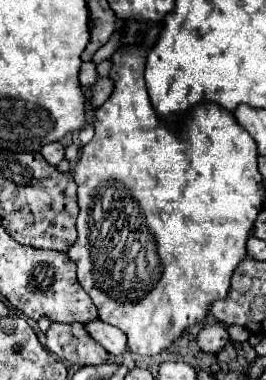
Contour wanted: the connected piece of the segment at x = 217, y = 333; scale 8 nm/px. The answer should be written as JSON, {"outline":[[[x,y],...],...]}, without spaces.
{"outline":[[[205,325],[197,335],[197,343],[205,353],[217,355],[229,343],[229,333],[223,325]]]}

